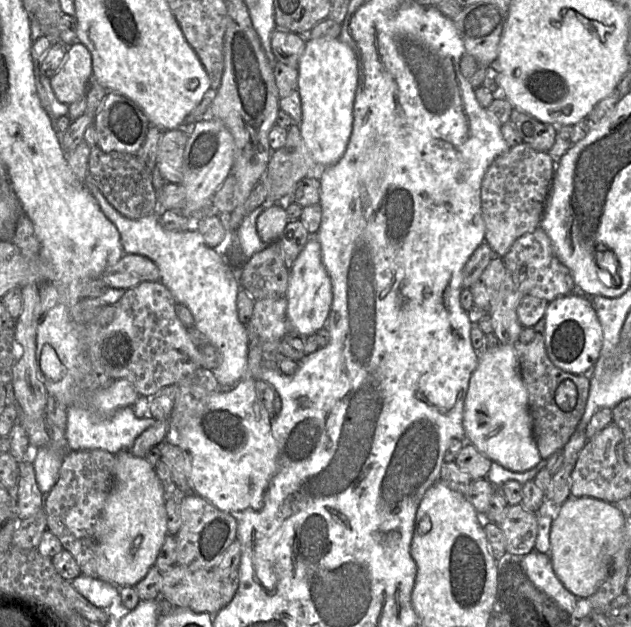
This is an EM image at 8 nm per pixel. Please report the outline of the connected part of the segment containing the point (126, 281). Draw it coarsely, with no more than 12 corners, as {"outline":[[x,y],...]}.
{"outline":[[124,254],[100,278],[127,290],[160,281],[149,258]]}

